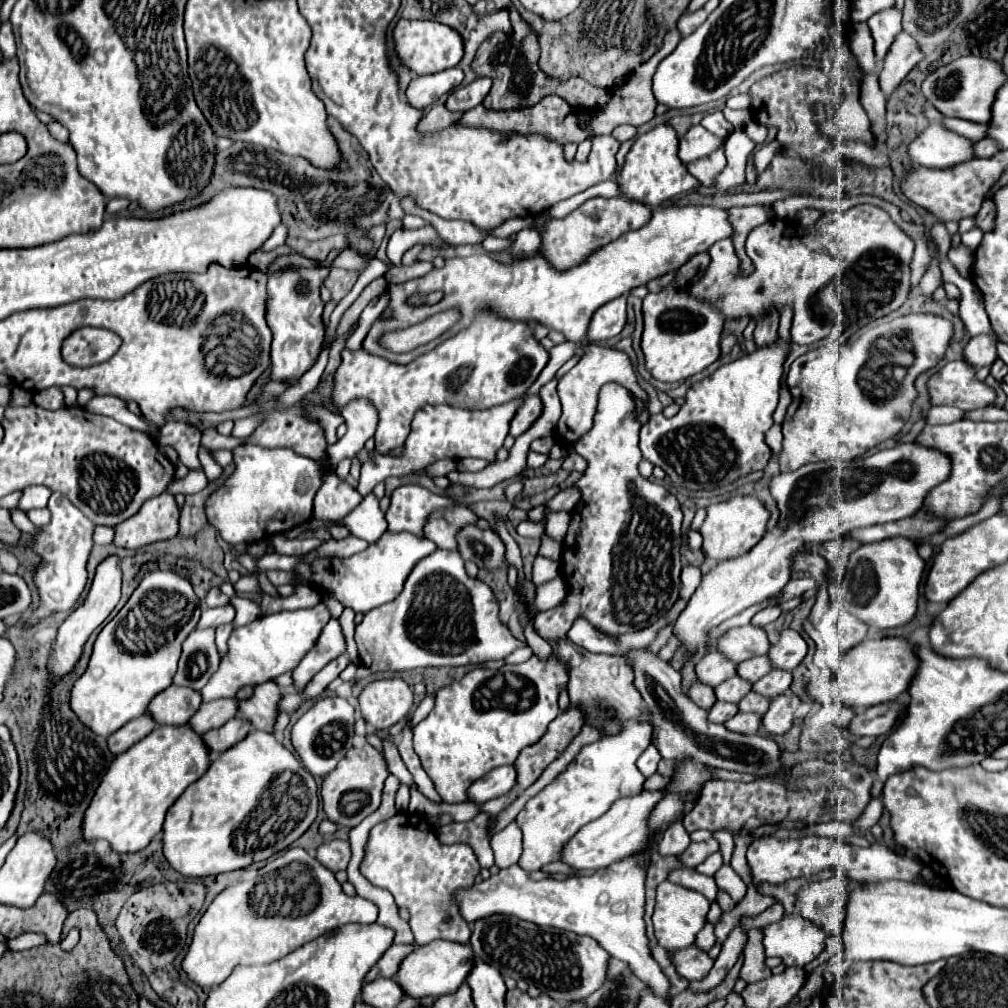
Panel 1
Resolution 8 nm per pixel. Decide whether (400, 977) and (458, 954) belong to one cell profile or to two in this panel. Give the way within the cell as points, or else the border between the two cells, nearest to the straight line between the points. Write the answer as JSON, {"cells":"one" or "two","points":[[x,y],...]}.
{"cells":"one","points":[[417,965]]}

